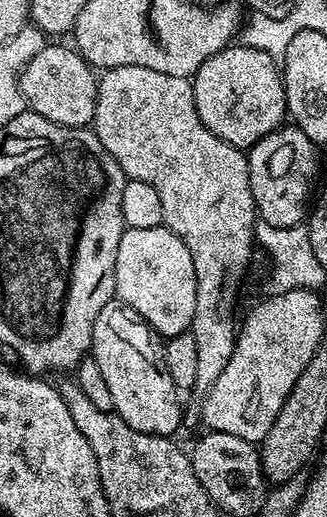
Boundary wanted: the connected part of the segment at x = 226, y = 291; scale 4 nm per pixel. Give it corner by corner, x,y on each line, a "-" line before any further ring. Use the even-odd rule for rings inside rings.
124,65
123,67
111,67
101,72
98,79
98,96
96,97
96,113
92,124
94,136
112,153
116,165
126,174
127,179
136,181
148,181
152,189
156,189
160,197
160,206
164,208
163,224
172,233
176,233
184,241
188,253
192,253
192,269
196,269
196,313
194,320
190,322
190,332
196,337
196,385
192,389
198,401
206,398
206,394
216,385
216,377
220,377
224,365
228,365
228,357
232,357
234,352
234,340
236,338
236,319
234,323
234,311
230,308
230,298
234,295
234,290
238,287
238,282
242,279
242,274
250,267
250,258
256,252
256,240
254,237
254,224
256,222
256,212
254,209
254,198
252,197
252,185
250,184
250,161
247,152
241,147
228,145
216,133
212,133
200,121
200,113
196,113
196,101
194,100
194,85
190,79
184,77
168,77
168,73
156,73
156,69
144,69
140,65

